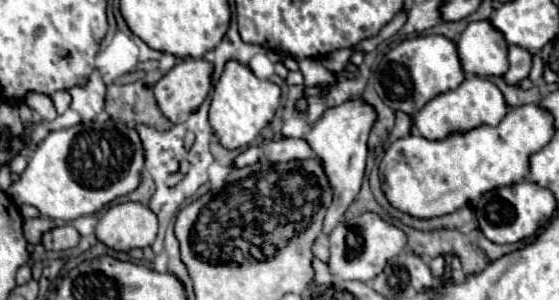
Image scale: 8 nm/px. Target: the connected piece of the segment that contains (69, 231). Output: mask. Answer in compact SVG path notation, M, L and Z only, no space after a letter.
M59 225L47 233L43 233L41 243L47 251L63 251L63 249L71 249L79 243L81 235L77 233L77 229L73 225Z

